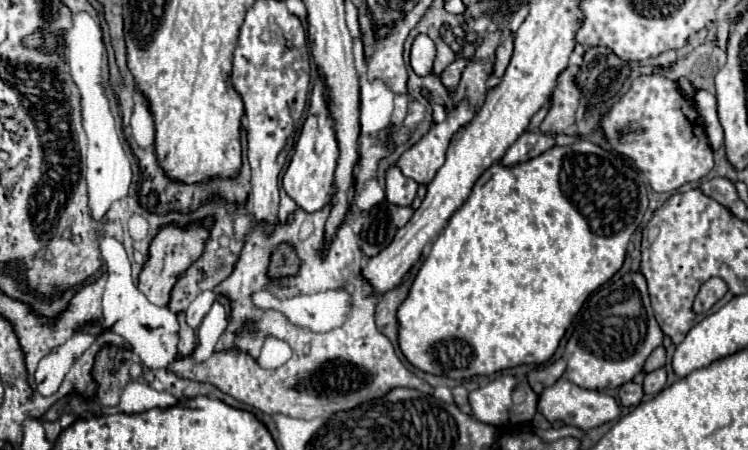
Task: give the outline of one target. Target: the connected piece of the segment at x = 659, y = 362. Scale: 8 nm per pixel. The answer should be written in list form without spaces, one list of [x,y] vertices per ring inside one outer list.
[[[660,345],[660,347],[656,347],[656,349],[652,351],[652,355],[648,357],[648,361],[646,361],[646,365],[644,365],[644,371],[650,373],[650,371],[662,367],[664,361],[666,361],[666,349],[664,349],[664,345]]]

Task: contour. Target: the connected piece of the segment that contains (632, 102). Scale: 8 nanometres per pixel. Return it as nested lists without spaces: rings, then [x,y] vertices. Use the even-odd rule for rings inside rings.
[[[640,75],[608,113],[600,119],[604,139],[635,165],[640,181],[658,193],[674,193],[684,183],[706,177],[712,167],[712,147],[704,135],[702,119],[692,99],[686,99],[676,81],[664,75]]]

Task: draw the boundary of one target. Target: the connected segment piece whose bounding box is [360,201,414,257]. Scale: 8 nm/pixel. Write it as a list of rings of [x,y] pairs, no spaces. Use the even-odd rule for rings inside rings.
[[[382,201],[376,207],[372,207],[360,231],[360,251],[366,257],[378,255],[384,247],[390,245],[396,231],[408,223],[412,213],[414,209],[410,205],[398,207],[388,201]]]

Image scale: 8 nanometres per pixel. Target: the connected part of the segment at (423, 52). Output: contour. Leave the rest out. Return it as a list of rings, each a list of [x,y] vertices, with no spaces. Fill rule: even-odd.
[[[424,33],[416,35],[416,39],[412,41],[412,49],[410,49],[410,67],[414,69],[414,73],[416,75],[430,75],[434,55],[436,55],[436,49],[434,49],[432,39]]]

